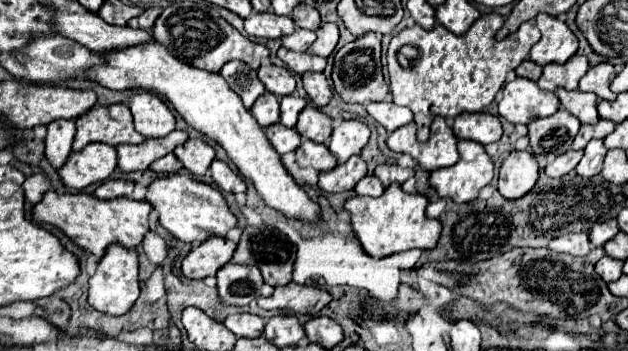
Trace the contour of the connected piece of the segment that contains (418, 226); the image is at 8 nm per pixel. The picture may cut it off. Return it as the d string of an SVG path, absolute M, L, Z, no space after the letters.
M394 183L376 199L374 197L350 197L344 203L344 211L350 213L352 229L356 237L360 239L364 251L374 259L382 259L382 257L390 257L394 253L402 253L410 249L434 249L436 247L442 225L438 223L438 219L426 217L424 213L426 205L428 205L426 197L408 195L402 191L398 183Z

